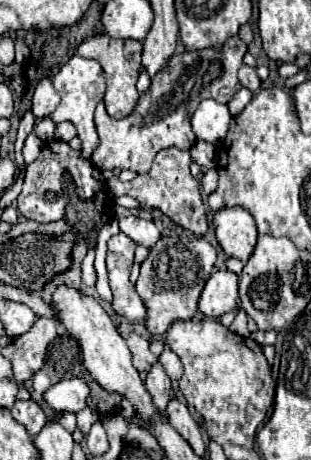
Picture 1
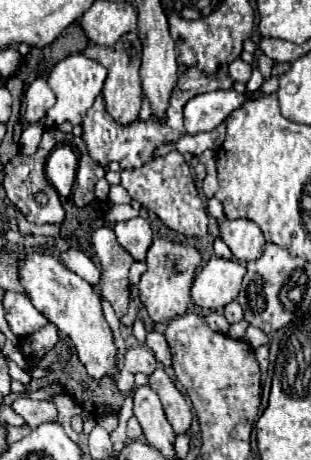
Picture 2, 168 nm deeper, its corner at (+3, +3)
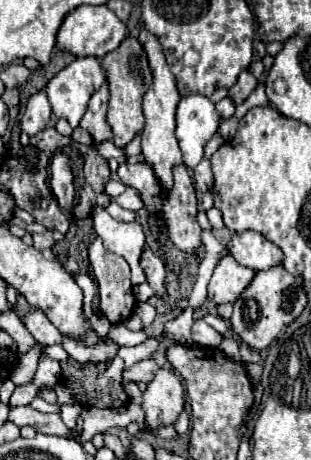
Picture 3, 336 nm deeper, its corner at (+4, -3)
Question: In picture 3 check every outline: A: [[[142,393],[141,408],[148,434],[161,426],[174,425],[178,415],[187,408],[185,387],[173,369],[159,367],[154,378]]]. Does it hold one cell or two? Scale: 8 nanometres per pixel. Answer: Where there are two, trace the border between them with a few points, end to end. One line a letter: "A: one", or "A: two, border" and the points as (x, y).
A: one

